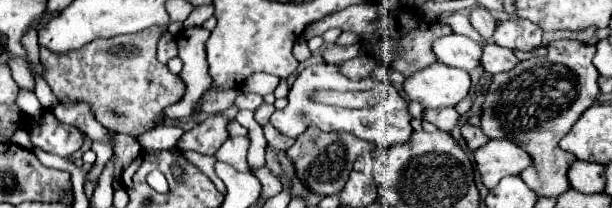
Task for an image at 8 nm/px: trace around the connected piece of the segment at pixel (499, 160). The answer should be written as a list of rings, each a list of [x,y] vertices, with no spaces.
[[[490,140],[474,152],[474,158],[486,188],[494,188],[504,176],[520,174],[532,164],[532,156],[510,140]]]

